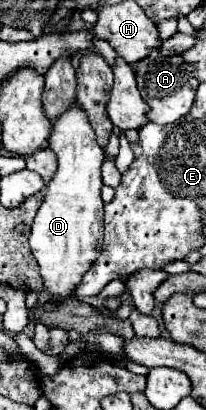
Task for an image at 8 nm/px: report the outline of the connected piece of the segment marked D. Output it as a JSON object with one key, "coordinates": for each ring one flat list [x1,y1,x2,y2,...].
{"coordinates":[[77,103,55,121,49,137,49,147,57,155,59,167,51,183,45,187,47,197,33,221,29,245,33,257,39,263,41,279,45,279,43,291,49,293,55,303,61,303,81,283,81,277,85,275,85,271,89,271,89,267,97,259,97,253,101,251,103,149,97,145,89,119]]}

